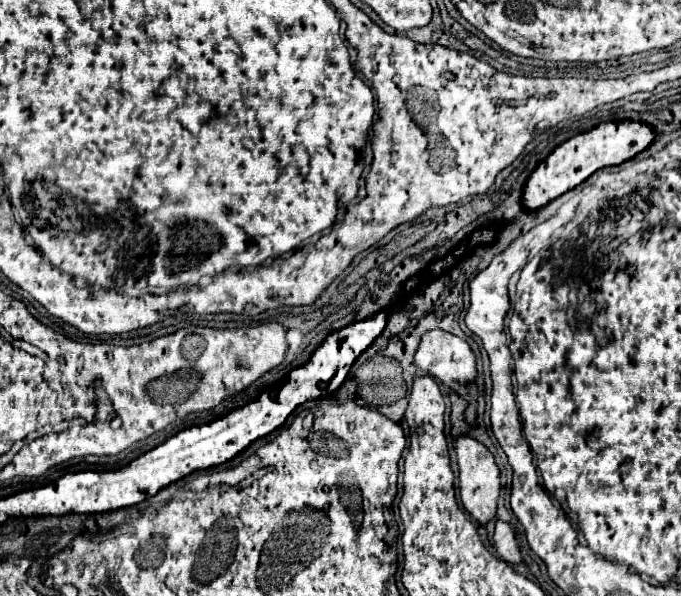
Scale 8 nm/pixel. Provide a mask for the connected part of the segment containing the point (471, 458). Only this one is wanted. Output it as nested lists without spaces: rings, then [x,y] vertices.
[[[466,434],[456,436],[456,454],[458,454],[458,468],[460,468],[460,498],[468,514],[478,520],[480,524],[488,524],[496,516],[498,496],[500,496],[500,470],[494,462],[492,452],[480,444],[476,438]]]

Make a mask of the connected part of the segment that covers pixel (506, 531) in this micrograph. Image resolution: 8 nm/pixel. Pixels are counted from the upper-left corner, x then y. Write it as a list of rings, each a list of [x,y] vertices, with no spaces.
[[[498,520],[496,522],[496,532],[494,532],[494,546],[496,546],[496,552],[506,560],[506,562],[514,562],[518,564],[522,558],[520,558],[520,550],[518,550],[518,544],[516,544],[516,538],[514,538],[514,532],[512,528]]]

